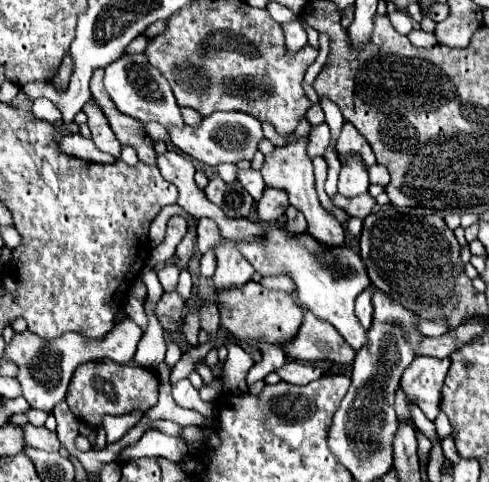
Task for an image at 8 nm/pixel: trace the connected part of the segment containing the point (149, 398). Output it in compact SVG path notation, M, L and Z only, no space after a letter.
M87 362L81 364L69 384L67 390L67 404L71 412L95 426L101 426L105 414L121 416L131 410L149 410L157 402L157 386L159 380L153 370L139 366L139 364L113 364L113 362Z

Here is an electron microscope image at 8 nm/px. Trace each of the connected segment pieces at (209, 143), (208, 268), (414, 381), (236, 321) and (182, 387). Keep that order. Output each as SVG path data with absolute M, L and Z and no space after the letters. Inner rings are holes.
M213 112L211 116L205 116L201 126L183 126L183 128L167 128L171 142L185 154L209 164L217 166L219 162L231 162L237 164L241 158L251 160L259 140L263 138L261 122L255 116L249 116L245 112Z
M209 250L201 256L201 276L211 278L213 272L215 272L215 252Z
M419 356L403 372L403 392L425 412L429 420L435 420L437 416L441 388L449 372L449 366L451 366L449 358Z
M253 280L241 288L231 288L231 290L219 292L217 302L219 302L223 328L227 328L235 338L247 342L249 346L253 346L257 350L259 350L259 340L279 346L279 348L289 344L297 336L297 332L303 324L303 316L305 316L303 306L297 300L293 300L291 294L285 294L279 290L269 290Z
M179 380L177 384L173 384L171 394L173 394L173 400L177 402L177 406L181 406L181 408L197 410L209 418L215 414L215 406L211 402L203 402L199 396L199 390L195 390L189 380Z

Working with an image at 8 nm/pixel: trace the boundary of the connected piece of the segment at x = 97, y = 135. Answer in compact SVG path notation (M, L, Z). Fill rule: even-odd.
M87 102L83 112L89 118L89 128L91 128L91 134L93 134L93 140L97 144L97 148L103 150L103 152L113 154L115 158L119 158L121 144L119 144L117 136L113 134L113 130L111 130L105 114L101 112L101 108L97 104L93 104L93 102Z

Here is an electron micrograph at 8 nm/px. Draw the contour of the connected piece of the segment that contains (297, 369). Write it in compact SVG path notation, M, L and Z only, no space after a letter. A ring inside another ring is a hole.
M287 360L283 364L283 368L277 370L277 374L281 376L281 380L289 382L289 384L309 384L317 378L321 378L321 368L309 362L297 362L297 360Z

